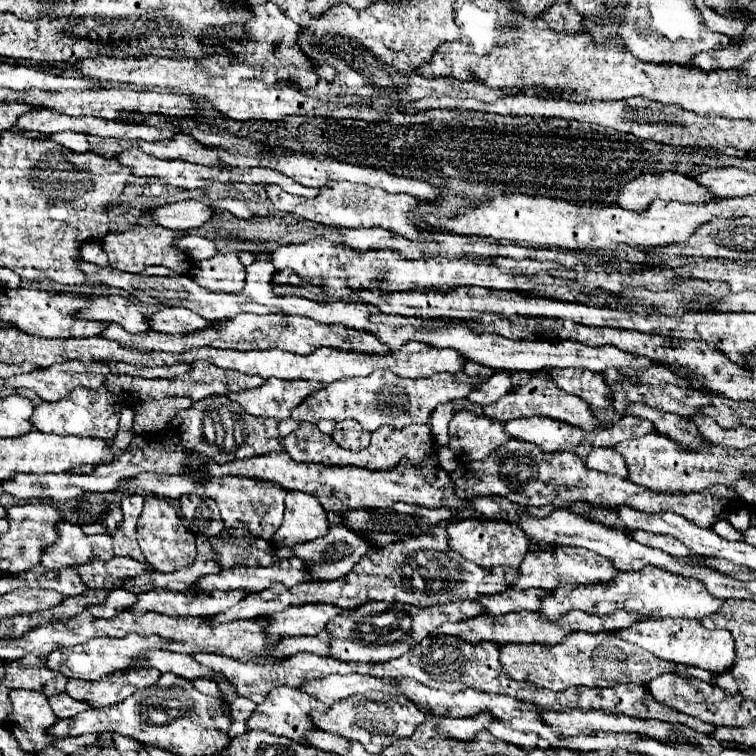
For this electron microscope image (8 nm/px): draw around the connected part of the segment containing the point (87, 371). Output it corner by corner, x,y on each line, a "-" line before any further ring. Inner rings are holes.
67,361
61,365
51,365
45,369
35,369
25,375
15,375
5,379
5,391
33,389
45,401
59,401
69,395
75,387
97,389
103,385
103,377
109,373
105,363
91,361

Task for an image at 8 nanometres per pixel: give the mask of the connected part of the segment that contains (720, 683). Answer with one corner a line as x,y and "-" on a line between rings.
721,673
721,675
717,675
715,677
715,685
717,687
721,687
725,693
729,693
729,695
737,695
739,693
739,689
737,689
737,681
733,679
733,675
729,675
729,673

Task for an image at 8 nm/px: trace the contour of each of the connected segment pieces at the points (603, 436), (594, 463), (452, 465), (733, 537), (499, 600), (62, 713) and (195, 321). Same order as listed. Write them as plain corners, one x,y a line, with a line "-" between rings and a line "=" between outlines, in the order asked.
623,417
619,423
601,429
595,439
593,439
593,447
613,447
621,441
627,439
639,439
647,433
653,433
655,427
653,423
645,421
645,419
637,419
637,417
=
593,449
585,461
585,465
589,469
607,473
607,475
617,475
621,479
625,479
625,459
621,459
621,455
613,449
=
437,443
435,453
437,453
437,459
439,459
439,463
441,463
441,467
443,467
445,471
451,473
451,471
457,469
457,459
455,459
455,455
453,455
453,451
451,451
449,447
443,447
443,445
=
719,519
711,529
713,529
719,537
723,537
723,539
729,539
729,541
743,541
743,535
741,535
737,529
733,529
733,525
731,525
727,519
=
507,589
497,595
479,595
477,603
485,607
485,613
489,615
505,615
511,611
537,611
539,609
539,599
549,595
549,591
537,591
537,589
=
67,693
49,697
49,703
51,703
53,713
55,713
59,719
67,719
67,717
73,717
73,715
77,715
77,713
89,709
89,703
85,703
85,701
77,701
77,699
69,697
=
161,307
157,313
147,317
147,325
153,331
163,333
191,333
207,327
209,321
185,307

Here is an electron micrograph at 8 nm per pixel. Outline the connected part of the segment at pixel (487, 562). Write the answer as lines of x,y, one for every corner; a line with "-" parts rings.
463,519
463,521
451,523
447,527
447,533
449,533
449,547
479,567
495,567
495,565
517,567
517,563
521,563
521,559
529,547
529,541
519,527
501,523
501,521

